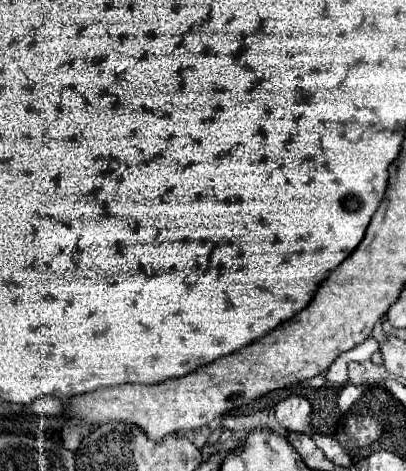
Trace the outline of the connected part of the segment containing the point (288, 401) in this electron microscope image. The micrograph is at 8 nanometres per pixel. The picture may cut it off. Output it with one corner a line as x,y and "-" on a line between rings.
287,396
275,406
275,418
287,430
305,432
307,436
317,436
311,426
311,404
303,396

